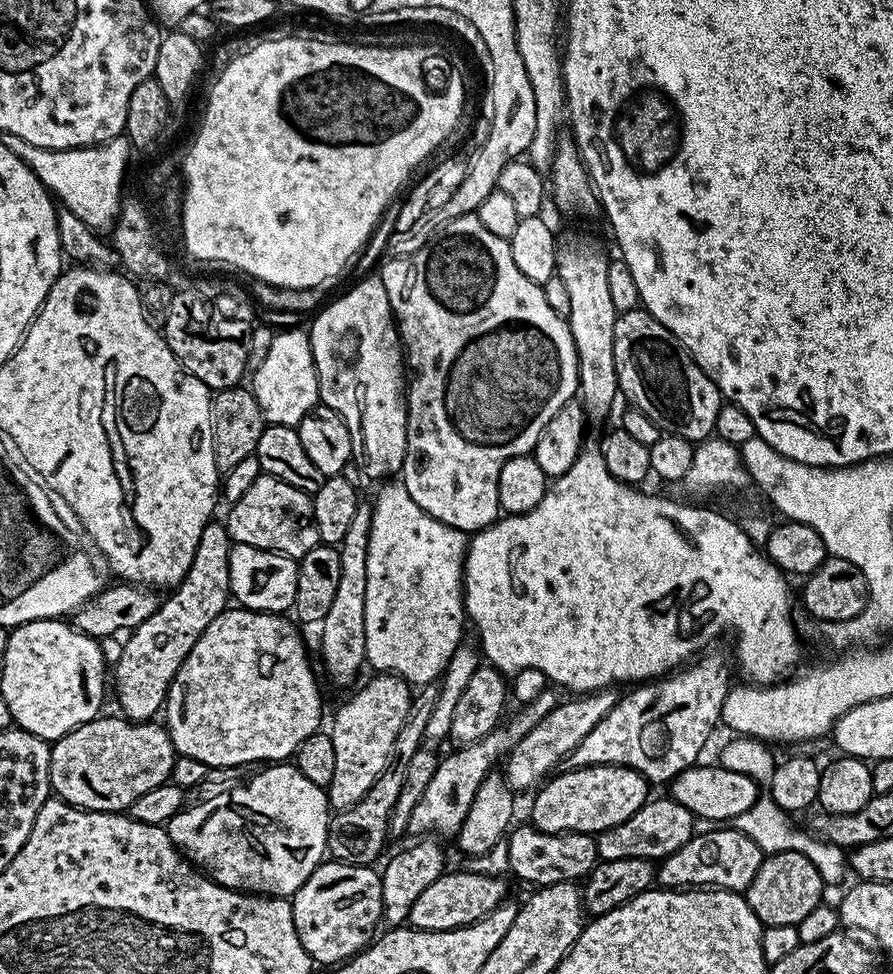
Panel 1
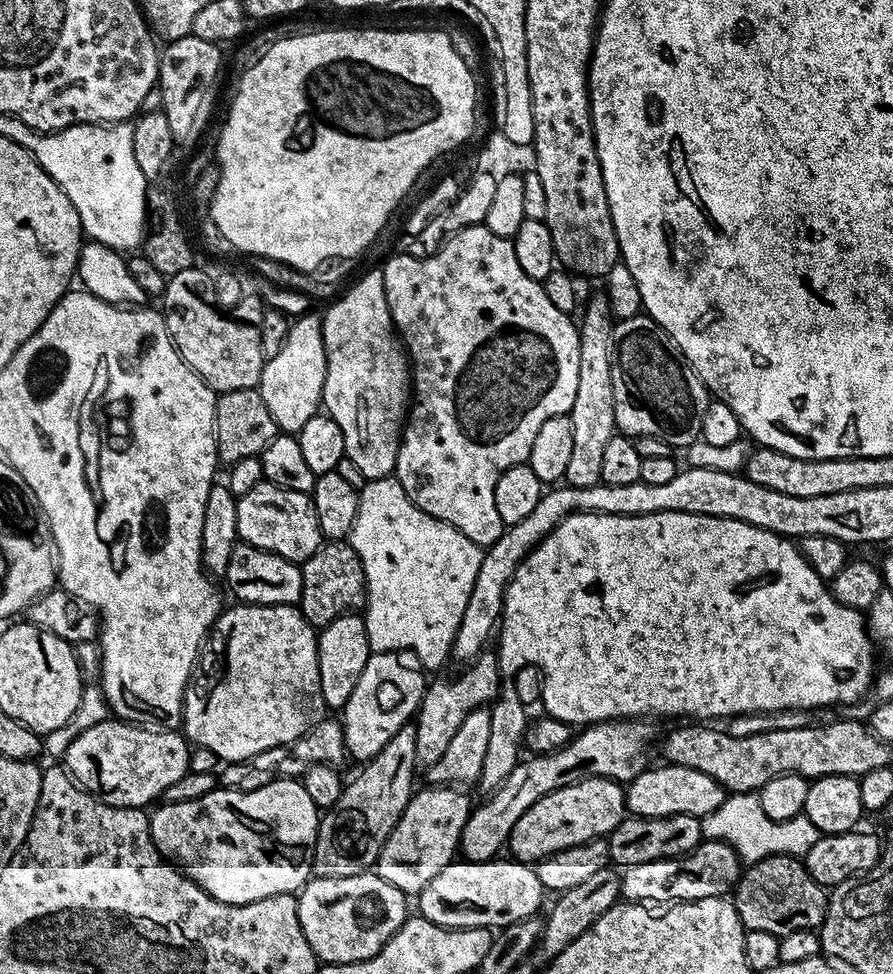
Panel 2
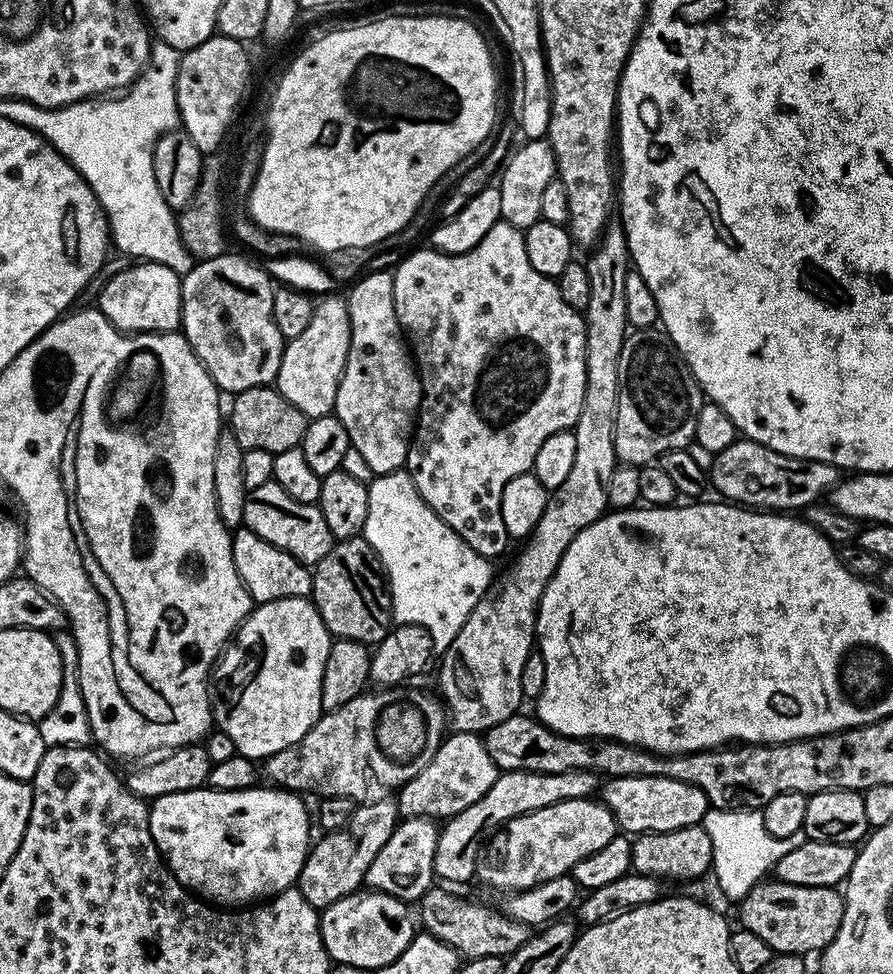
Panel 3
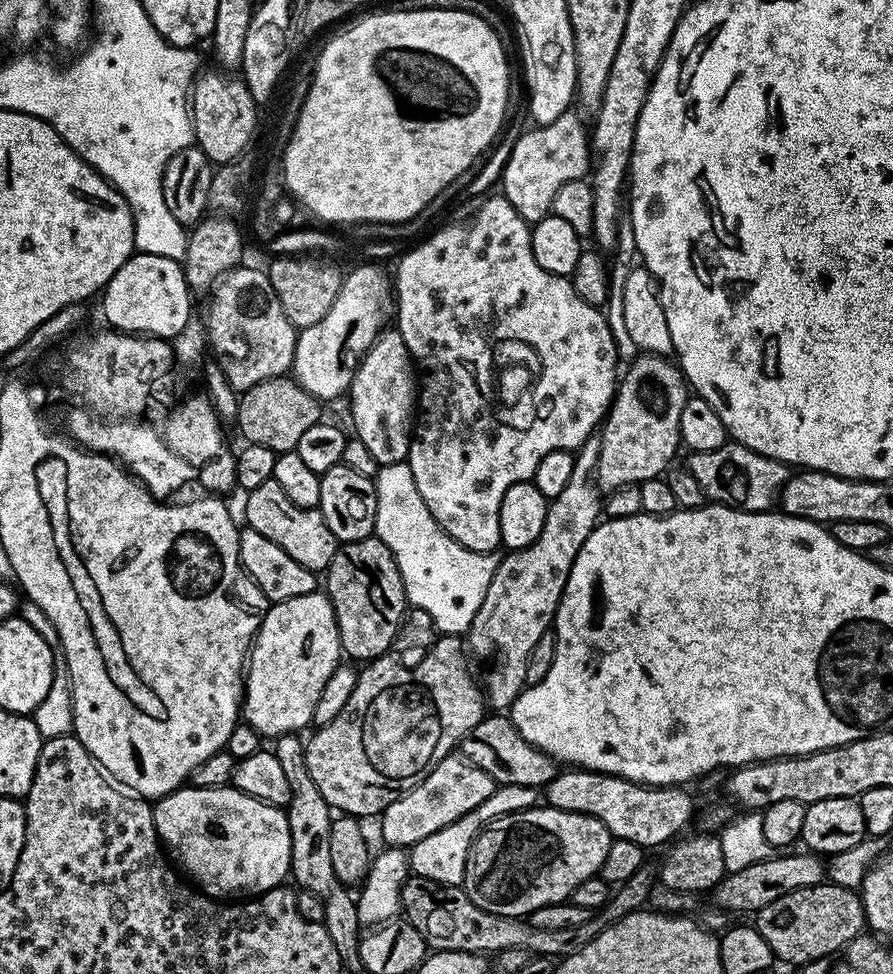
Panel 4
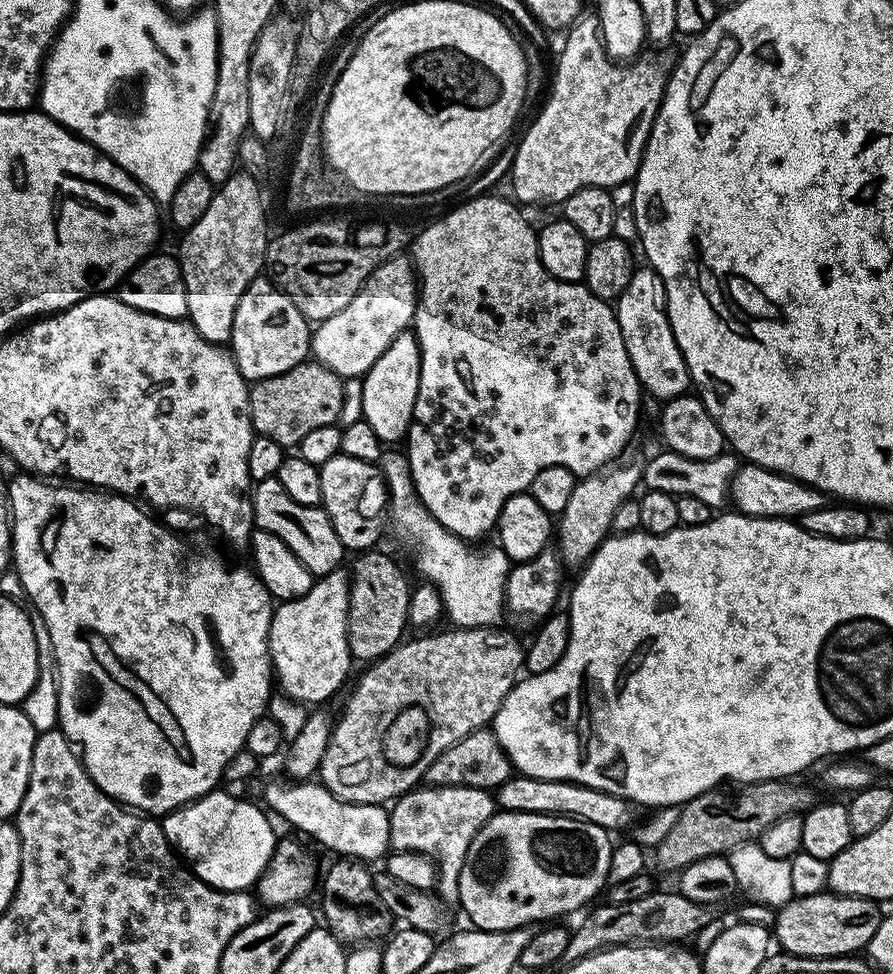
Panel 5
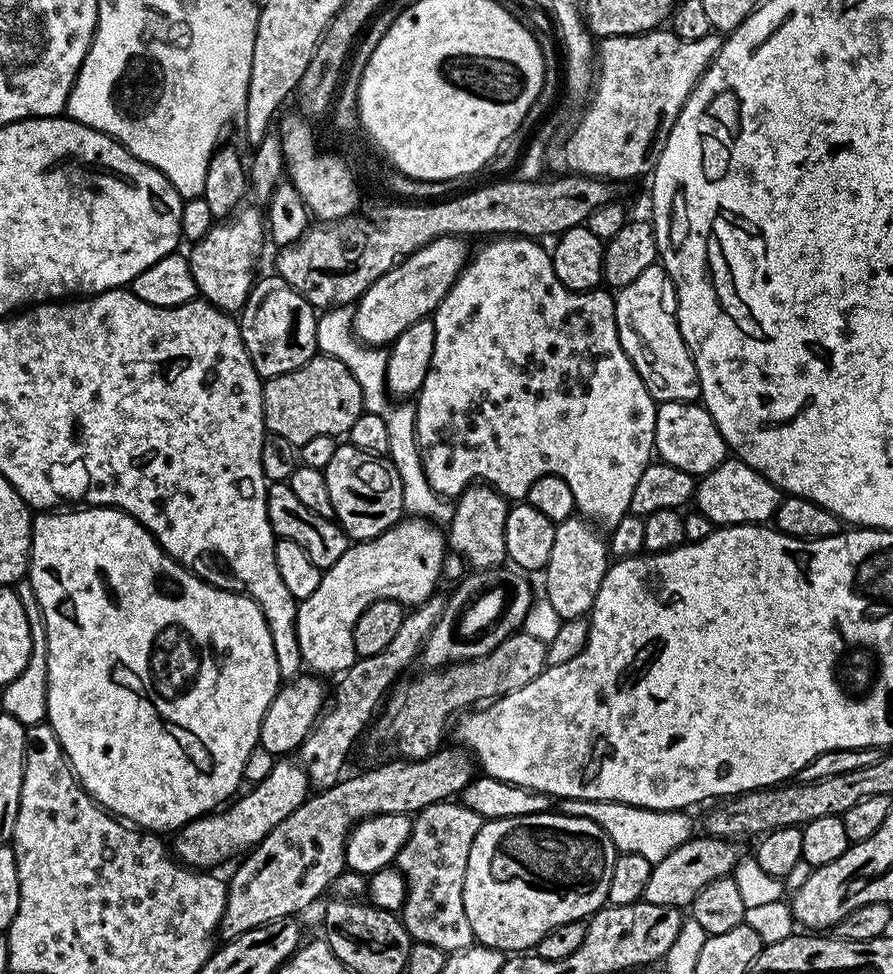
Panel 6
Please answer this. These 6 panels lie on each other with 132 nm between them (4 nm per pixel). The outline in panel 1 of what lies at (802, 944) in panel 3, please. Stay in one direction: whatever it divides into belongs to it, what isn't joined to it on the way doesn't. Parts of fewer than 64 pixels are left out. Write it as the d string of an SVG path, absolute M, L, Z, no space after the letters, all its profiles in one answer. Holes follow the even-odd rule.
M774 852L765 855L754 882L750 882L746 899L750 910L764 926L798 925L810 910L814 910L825 899L826 885L818 874L814 862L797 852Z

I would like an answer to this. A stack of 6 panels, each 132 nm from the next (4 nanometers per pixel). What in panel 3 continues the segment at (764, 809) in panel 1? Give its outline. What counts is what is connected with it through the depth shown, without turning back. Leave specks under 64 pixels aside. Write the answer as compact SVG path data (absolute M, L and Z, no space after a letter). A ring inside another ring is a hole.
M712 808L704 815L702 823L712 847L711 875L716 875L721 894L733 902L744 900L753 886L775 869L778 858L794 847L793 837L774 838L774 834L766 830L764 813L760 810Z

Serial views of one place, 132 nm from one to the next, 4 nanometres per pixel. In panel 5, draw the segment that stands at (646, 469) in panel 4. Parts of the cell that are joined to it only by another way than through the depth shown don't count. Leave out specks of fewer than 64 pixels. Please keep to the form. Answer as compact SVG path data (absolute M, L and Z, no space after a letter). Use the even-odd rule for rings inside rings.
M639 463L616 467L609 466L599 472L593 472L590 476L577 479L574 494L570 494L570 499L566 501L566 510L558 513L558 523L554 532L558 540L560 536L558 548L569 569L579 569L588 563L588 559L596 553L600 543L607 540L612 532L614 513L618 511L618 506L630 499L636 487L641 487L642 468Z

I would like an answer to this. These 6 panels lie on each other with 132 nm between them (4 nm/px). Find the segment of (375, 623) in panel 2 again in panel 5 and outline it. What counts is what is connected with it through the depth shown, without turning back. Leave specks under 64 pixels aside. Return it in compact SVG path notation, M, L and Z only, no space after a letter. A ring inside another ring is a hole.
M388 450L381 455L378 463L380 465L380 470L384 474L384 480L388 483L388 506L390 509L390 524L392 520L392 524L396 527L396 532L401 536L402 539L405 540L406 543L412 544L412 548L416 551L416 568L421 572L423 579L427 581L427 583L432 584L437 590L440 592L441 602L443 604L443 611L446 613L446 616L453 621L451 622L457 628L487 628L489 626L495 625L497 623L496 619L499 618L500 612L505 611L504 606L504 591L506 590L506 582L508 581L508 570L510 567L510 561L503 548L499 546L493 546L493 548L488 548L485 552L471 552L469 545L465 543L465 541L461 540L459 536L455 536L453 532L448 532L443 528L441 524L434 519L433 516L426 510L426 506L423 502L418 498L418 494L416 493L416 487L414 486L414 482L412 481L412 475L410 474L410 466L408 465L407 455L403 451L400 452L392 452L396 450Z

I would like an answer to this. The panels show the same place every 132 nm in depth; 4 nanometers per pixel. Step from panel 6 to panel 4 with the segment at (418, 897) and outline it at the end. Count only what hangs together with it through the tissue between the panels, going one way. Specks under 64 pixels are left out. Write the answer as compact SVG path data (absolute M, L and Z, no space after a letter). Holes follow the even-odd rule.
M453 754L442 758L438 766L418 786L414 786L409 792L402 792L396 801L390 802L386 810L380 813L378 823L380 823L380 836L384 839L385 845L393 848L409 849L422 838L427 838L429 834L434 834L434 830L442 830L450 826L450 822L458 822L470 810L474 810L490 794L496 792L498 785L486 770L478 770L465 760L463 755Z

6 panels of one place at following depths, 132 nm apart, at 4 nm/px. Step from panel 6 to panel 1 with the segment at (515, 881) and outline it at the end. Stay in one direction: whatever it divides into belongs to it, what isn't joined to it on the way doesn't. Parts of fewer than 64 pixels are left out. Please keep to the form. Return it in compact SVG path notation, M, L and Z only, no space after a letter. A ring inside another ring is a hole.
M607 764L597 768L564 770L553 775L535 793L537 796L532 800L530 824L531 827L543 832L599 834L608 828L618 826L618 822L626 822L630 814L634 814L643 804L647 804L650 799L648 791L648 781L633 768Z

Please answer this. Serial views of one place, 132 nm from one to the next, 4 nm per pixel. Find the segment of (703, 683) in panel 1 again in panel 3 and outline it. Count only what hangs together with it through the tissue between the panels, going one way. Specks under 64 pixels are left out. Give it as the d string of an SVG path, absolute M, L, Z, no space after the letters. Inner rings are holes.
M574 770L566 774L542 774L541 772L500 772L490 790L478 802L466 806L448 824L439 829L434 850L434 873L449 885L464 884L476 875L476 857L489 830L499 829L514 816L521 816L563 800L582 800L593 795L601 787L602 780L595 772Z

